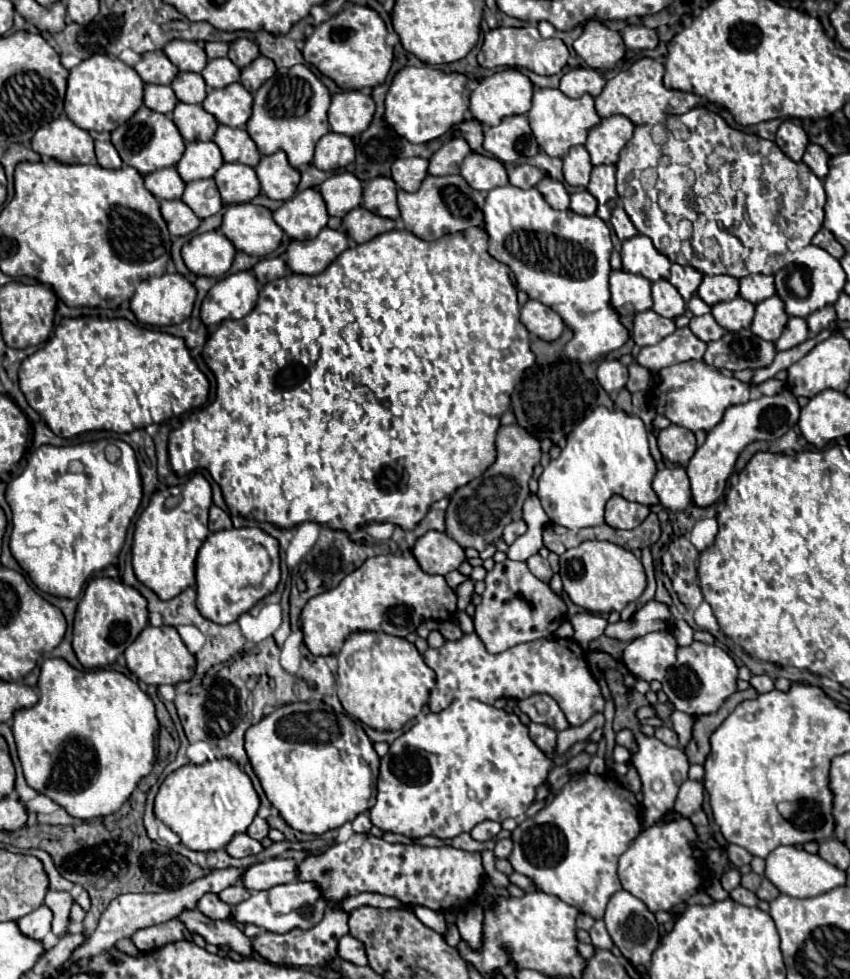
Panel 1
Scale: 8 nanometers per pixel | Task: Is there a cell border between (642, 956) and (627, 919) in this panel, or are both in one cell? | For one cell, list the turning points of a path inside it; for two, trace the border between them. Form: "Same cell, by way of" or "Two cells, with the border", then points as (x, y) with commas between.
Same cell, by way of (635, 938)

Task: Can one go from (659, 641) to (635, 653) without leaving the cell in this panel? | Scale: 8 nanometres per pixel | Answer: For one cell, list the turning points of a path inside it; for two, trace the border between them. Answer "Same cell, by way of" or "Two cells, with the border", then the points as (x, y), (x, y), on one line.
Same cell, by way of (646, 651)

